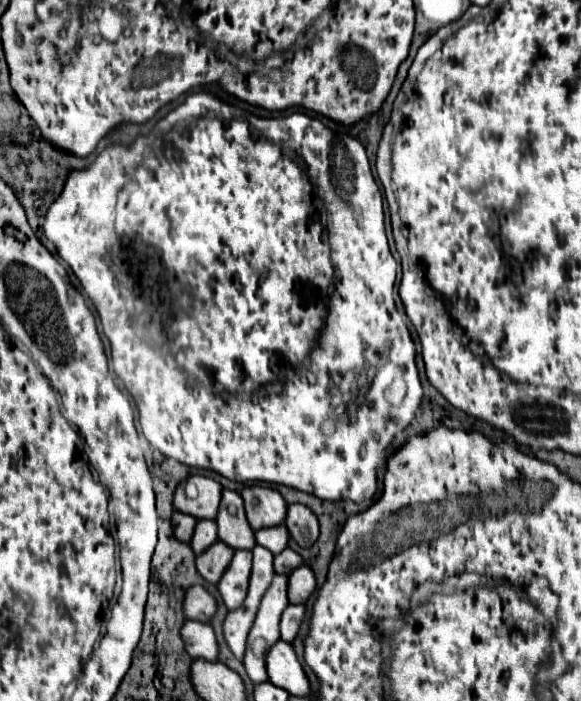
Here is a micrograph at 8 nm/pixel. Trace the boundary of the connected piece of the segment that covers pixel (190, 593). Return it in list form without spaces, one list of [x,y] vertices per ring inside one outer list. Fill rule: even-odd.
[[[190,586],[186,590],[186,594],[184,594],[184,616],[186,616],[186,620],[210,622],[214,612],[216,612],[216,600],[202,586]]]

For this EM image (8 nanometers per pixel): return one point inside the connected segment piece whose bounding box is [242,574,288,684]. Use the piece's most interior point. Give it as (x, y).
(264, 632)

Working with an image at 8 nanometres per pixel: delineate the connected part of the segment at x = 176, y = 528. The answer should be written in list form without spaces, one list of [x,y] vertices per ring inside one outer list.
[[[174,512],[172,514],[172,532],[174,532],[174,538],[180,540],[180,542],[188,542],[192,532],[194,532],[194,524],[196,520],[188,514],[182,514],[182,512]]]

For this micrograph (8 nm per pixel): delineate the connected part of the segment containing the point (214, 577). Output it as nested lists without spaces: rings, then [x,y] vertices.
[[[218,540],[218,542],[214,542],[206,552],[202,552],[202,554],[196,558],[196,570],[200,572],[200,576],[202,576],[206,582],[216,584],[216,582],[220,580],[222,572],[228,568],[232,556],[234,556],[234,550]]]

